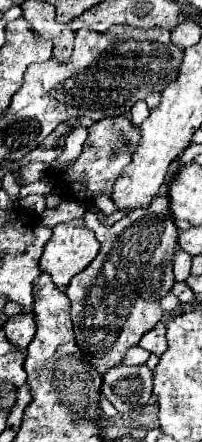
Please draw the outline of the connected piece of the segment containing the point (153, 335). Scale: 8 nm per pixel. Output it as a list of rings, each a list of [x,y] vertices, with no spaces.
[[[164,322],[156,324],[156,328],[150,330],[140,340],[140,348],[148,350],[150,354],[156,354],[156,356],[160,356],[164,352],[164,348],[166,348],[166,326],[164,326]]]

